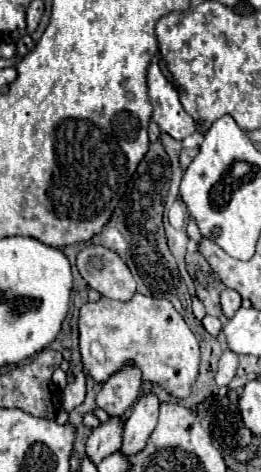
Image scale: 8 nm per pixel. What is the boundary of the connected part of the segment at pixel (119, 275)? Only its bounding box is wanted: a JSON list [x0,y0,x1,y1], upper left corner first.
[76,244,136,300]

